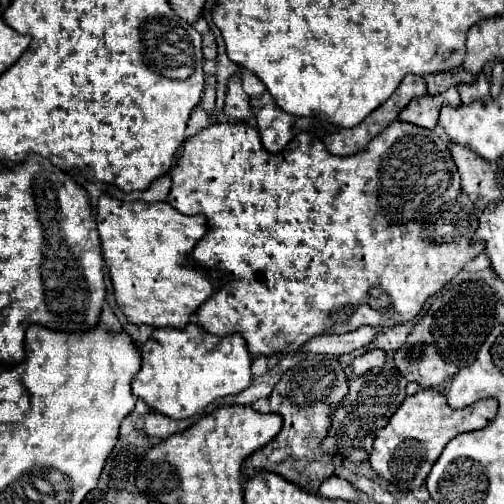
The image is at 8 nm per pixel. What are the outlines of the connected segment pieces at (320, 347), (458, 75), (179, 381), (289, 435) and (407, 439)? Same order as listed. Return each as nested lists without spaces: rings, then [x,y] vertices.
[[[360,326],[358,330],[348,332],[348,334],[340,334],[340,336],[336,336],[336,334],[328,334],[328,336],[318,334],[316,338],[310,338],[300,348],[300,352],[340,356],[340,354],[348,354],[348,352],[366,348],[374,338],[376,338],[376,330],[372,326]]]
[[[458,68],[454,72],[446,72],[446,74],[424,76],[424,80],[426,80],[426,86],[428,86],[428,94],[436,96],[436,94],[442,94],[444,90],[448,90],[452,86],[458,88],[460,84],[472,84],[474,76],[470,72],[466,72],[464,68]]]
[[[188,324],[184,330],[176,328],[156,328],[152,336],[140,346],[142,354],[142,366],[136,378],[132,380],[132,392],[142,398],[152,410],[166,414],[174,420],[190,418],[196,414],[202,414],[208,404],[212,404],[218,398],[226,398],[230,394],[240,394],[246,390],[252,382],[252,356],[246,350],[246,342],[242,334],[228,334],[228,336],[216,336],[206,332],[198,324]]]
[[[336,358],[306,360],[286,370],[270,396],[270,410],[284,418],[282,432],[264,448],[246,458],[246,466],[288,478],[300,488],[316,494],[324,478],[334,474],[332,456],[320,452],[320,442],[332,426],[332,410],[348,394],[348,376]]]
[[[426,388],[422,392],[416,392],[414,396],[406,396],[388,424],[376,432],[374,448],[370,452],[370,464],[382,478],[404,492],[418,488],[424,484],[444,446],[462,432],[474,432],[490,424],[496,416],[496,410],[498,402],[494,398],[480,400],[462,410],[450,408],[446,396],[434,388]]]

